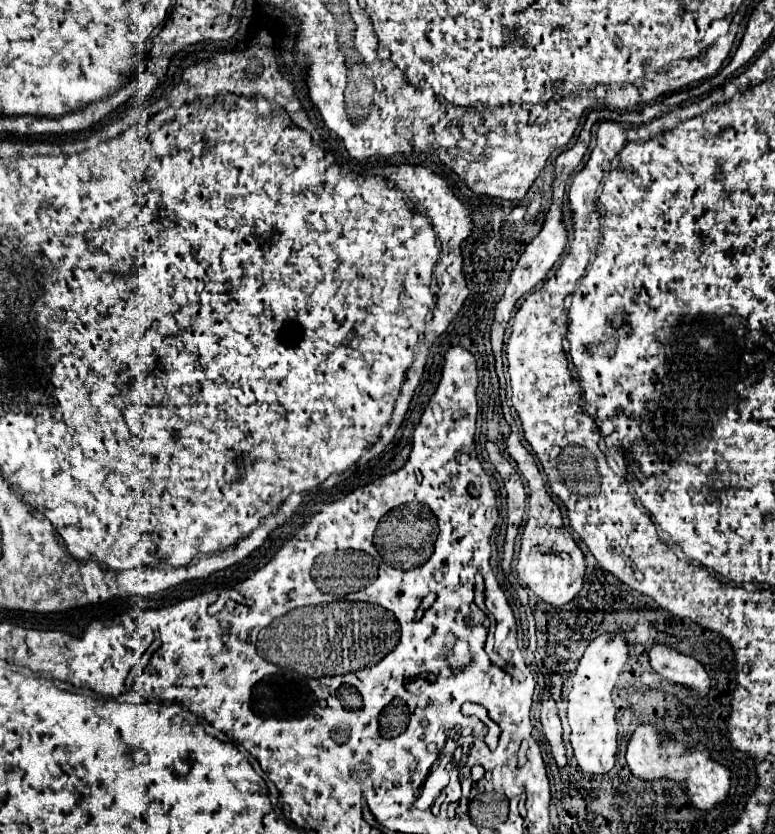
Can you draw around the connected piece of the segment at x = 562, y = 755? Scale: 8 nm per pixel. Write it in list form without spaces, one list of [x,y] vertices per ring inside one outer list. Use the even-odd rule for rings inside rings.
[[[547,685],[544,698],[542,699],[542,711],[540,711],[540,721],[546,733],[546,739],[552,747],[554,759],[558,763],[558,767],[566,765],[566,747],[562,741],[562,725],[560,725],[560,717],[556,713],[556,703],[554,699],[548,695],[549,687]]]

